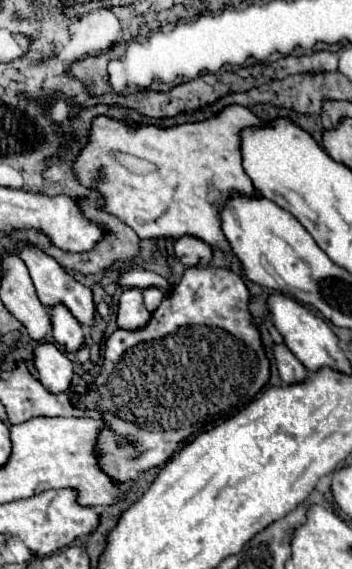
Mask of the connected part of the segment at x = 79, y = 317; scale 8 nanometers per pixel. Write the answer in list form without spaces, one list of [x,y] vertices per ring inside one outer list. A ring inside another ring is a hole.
[[[19,244],[19,252],[21,252],[21,260],[25,262],[31,278],[33,278],[33,284],[37,288],[37,296],[41,300],[41,304],[45,308],[53,308],[57,304],[63,304],[73,316],[75,320],[81,324],[81,326],[89,326],[89,308],[91,308],[91,302],[93,302],[93,294],[87,286],[75,282],[59,264],[57,260],[53,260],[51,256],[43,254],[41,250],[37,250],[35,246],[29,246],[29,244]]]

